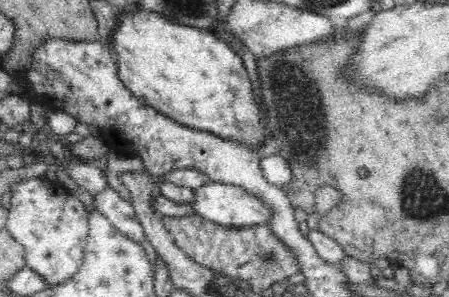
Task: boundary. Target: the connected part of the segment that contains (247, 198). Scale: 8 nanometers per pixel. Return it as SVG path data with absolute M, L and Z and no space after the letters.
M210 182L195 190L195 199L191 203L180 204L174 202L164 195L158 193L153 200L153 208L164 216L185 217L192 216L194 213L202 218L207 218L212 222L226 227L249 227L256 225L266 225L275 215L275 210L263 199L250 194L241 186L234 186L219 182Z

